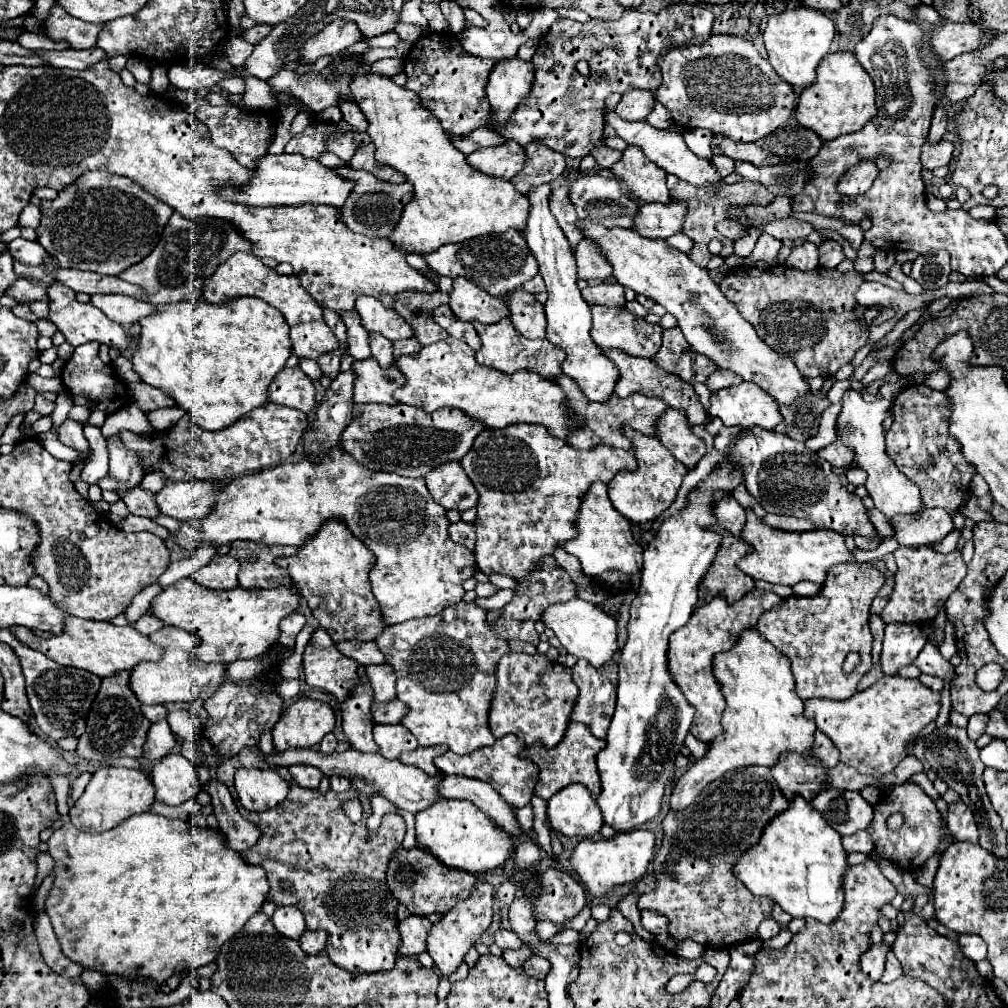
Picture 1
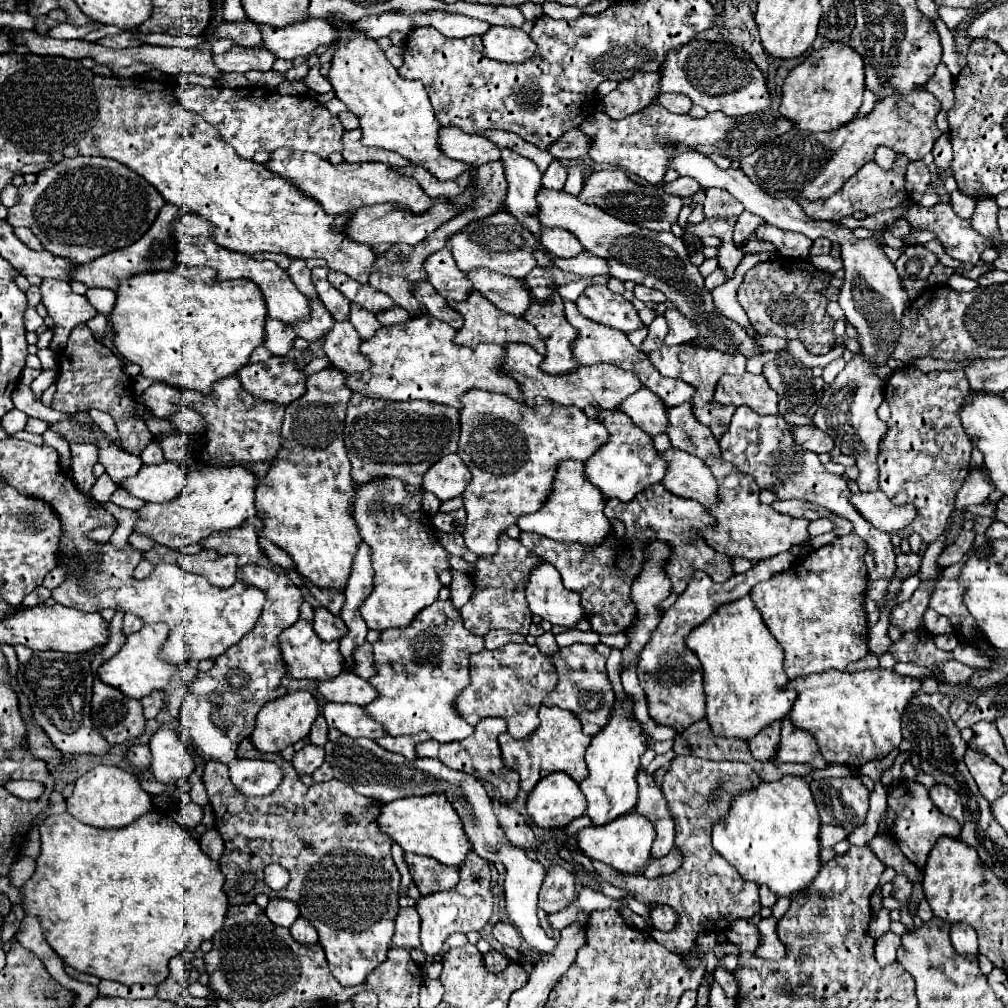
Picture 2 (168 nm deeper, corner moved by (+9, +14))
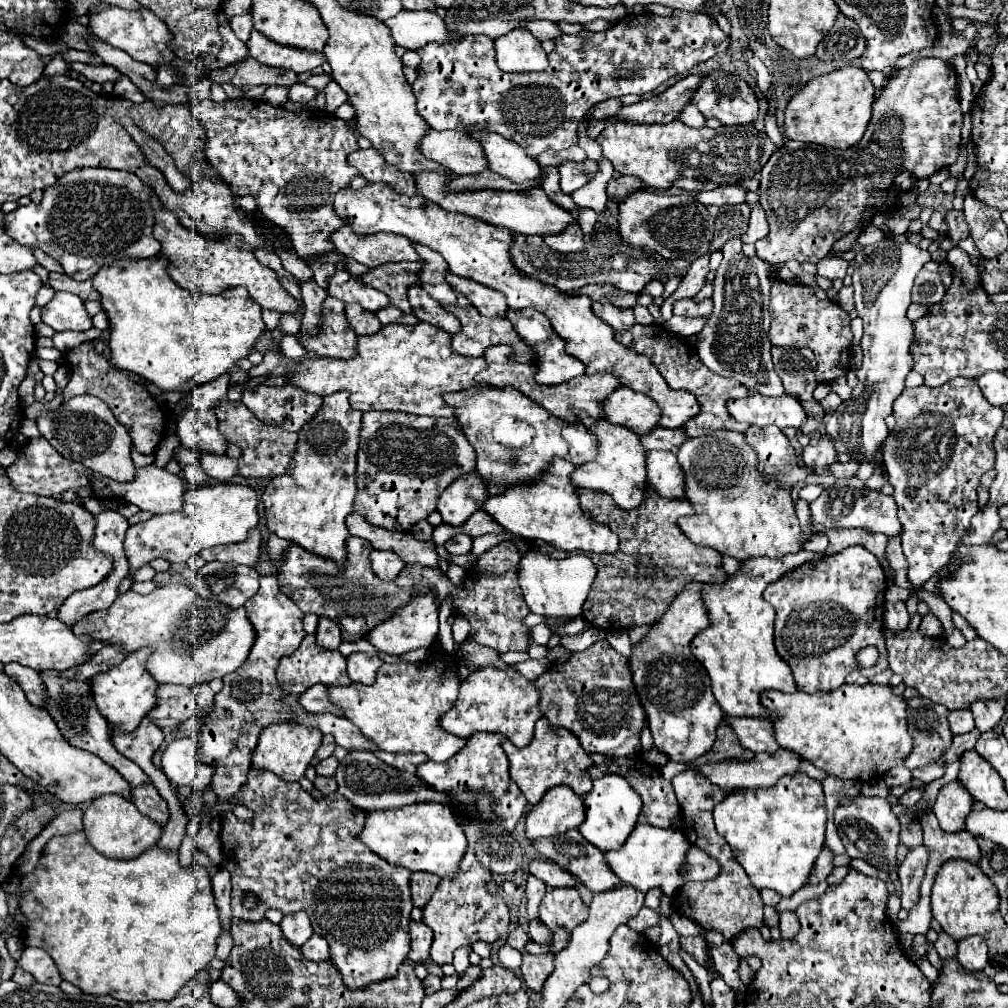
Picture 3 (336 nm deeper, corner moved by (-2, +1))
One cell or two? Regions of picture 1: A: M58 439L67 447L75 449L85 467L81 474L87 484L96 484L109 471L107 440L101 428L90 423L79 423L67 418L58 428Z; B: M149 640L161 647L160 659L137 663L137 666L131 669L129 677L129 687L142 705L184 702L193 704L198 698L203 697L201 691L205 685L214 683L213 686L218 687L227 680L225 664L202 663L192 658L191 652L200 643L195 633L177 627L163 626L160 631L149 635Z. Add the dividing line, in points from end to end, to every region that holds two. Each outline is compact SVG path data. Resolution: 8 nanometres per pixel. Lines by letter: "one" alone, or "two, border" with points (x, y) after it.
A: two, border (83, 425), (82, 430), (90, 448), (90, 458), (85, 462)
B: one

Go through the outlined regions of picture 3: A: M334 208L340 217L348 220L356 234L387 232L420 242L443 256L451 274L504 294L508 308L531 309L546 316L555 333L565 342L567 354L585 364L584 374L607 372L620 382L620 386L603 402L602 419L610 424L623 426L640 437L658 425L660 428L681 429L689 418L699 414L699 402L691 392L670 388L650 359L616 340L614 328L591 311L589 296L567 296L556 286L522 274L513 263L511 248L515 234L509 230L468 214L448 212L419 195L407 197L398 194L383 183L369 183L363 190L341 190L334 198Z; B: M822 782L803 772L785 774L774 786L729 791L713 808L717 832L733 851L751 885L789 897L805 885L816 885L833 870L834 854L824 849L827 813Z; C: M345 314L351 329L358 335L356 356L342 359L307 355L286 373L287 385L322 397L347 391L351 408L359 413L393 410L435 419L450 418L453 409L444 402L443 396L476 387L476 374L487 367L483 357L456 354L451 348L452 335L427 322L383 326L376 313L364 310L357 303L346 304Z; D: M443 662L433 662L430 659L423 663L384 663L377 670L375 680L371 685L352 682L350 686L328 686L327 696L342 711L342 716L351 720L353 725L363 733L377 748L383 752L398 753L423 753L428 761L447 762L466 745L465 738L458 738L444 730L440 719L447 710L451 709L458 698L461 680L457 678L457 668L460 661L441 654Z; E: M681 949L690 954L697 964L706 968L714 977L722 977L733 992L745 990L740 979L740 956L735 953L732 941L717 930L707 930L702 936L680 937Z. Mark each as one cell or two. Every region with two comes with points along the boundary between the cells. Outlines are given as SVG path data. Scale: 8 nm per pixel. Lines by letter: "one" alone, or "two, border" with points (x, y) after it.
A: two, border (620, 384), (623, 383), (631, 389), (645, 393), (656, 403), (660, 410), (658, 424)
B: two, border (823, 848), (814, 861), (809, 873), (809, 879), (806, 882), (807, 884)
C: two, border (382, 325), (374, 333), (358, 336)
D: one
E: two, border (703, 935), (711, 961), (722, 976)

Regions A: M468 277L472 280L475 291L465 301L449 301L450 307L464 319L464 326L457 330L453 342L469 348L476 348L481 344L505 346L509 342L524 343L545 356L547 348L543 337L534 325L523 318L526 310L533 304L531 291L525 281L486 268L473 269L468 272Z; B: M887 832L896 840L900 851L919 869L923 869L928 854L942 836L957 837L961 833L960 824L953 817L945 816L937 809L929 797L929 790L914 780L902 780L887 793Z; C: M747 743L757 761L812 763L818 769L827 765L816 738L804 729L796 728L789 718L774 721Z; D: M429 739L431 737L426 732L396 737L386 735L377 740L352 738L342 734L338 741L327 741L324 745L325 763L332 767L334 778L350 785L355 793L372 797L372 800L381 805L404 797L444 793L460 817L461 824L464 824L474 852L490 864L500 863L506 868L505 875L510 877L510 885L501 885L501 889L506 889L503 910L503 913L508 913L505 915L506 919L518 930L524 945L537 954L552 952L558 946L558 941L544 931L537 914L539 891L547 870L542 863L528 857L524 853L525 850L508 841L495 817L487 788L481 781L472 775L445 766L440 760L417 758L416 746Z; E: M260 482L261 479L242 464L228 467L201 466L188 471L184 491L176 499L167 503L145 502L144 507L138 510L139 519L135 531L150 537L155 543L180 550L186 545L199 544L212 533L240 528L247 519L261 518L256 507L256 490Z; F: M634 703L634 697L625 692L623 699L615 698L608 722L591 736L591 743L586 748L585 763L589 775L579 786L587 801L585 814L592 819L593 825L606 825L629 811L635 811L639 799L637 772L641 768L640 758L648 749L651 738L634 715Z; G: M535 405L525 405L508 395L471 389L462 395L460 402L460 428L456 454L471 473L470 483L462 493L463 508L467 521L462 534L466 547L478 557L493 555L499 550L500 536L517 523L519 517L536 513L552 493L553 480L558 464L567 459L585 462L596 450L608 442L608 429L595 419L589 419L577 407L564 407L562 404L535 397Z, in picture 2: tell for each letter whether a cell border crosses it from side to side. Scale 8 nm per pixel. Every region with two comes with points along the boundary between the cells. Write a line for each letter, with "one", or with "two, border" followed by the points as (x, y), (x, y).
A: two, border (475, 291), (485, 296), (500, 310), (522, 317)
B: one
C: two, border (781, 722), (779, 749), (775, 756), (775, 761)
D: two, border (375, 742), (387, 750), (399, 752), (410, 760), (417, 758)
E: one
F: one
G: one

